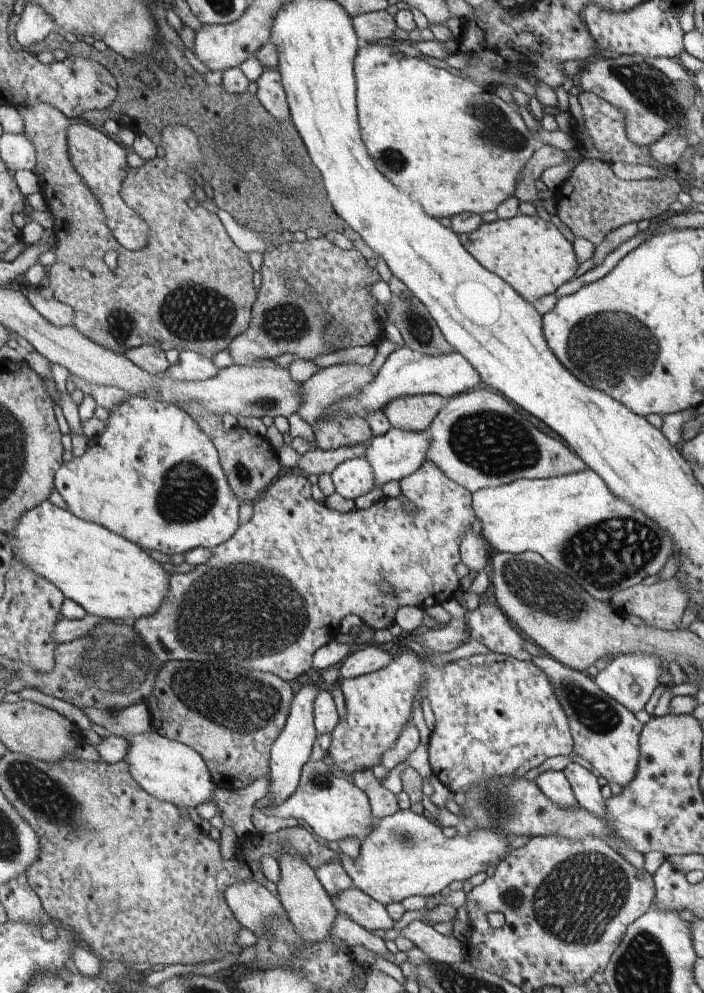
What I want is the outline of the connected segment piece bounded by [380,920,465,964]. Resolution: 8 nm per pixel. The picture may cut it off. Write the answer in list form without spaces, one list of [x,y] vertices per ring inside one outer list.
[[[414,920],[403,930],[387,929],[380,934],[384,941],[403,936],[438,963],[460,964],[465,959],[462,953],[463,944],[458,939],[453,936],[445,937],[434,927],[424,924],[424,921]]]

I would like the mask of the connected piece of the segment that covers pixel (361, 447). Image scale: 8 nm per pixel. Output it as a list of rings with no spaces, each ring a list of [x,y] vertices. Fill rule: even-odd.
[[[364,441],[354,446],[340,447],[325,451],[317,448],[303,454],[296,466],[296,470],[305,476],[310,474],[330,474],[336,466],[353,458],[365,458],[370,442]]]

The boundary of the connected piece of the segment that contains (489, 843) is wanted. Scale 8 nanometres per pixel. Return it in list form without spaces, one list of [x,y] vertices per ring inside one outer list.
[[[400,809],[392,816],[375,819],[373,831],[361,842],[356,858],[342,853],[339,860],[354,887],[388,907],[408,896],[438,896],[454,880],[465,881],[480,871],[486,872],[490,864],[497,866],[509,850],[510,841],[497,831],[471,828],[468,836],[447,838],[441,829],[424,814]]]

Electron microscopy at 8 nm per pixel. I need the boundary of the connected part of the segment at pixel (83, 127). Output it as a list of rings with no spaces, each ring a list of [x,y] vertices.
[[[81,119],[71,120],[66,138],[70,162],[73,163],[77,173],[82,176],[83,181],[99,201],[109,229],[113,231],[123,247],[131,251],[141,249],[147,243],[149,226],[136,210],[131,209],[121,197],[121,189],[127,177],[126,168],[128,168],[124,146],[114,142],[112,136],[108,138],[106,134],[92,128],[91,124],[84,124],[84,120]]]

